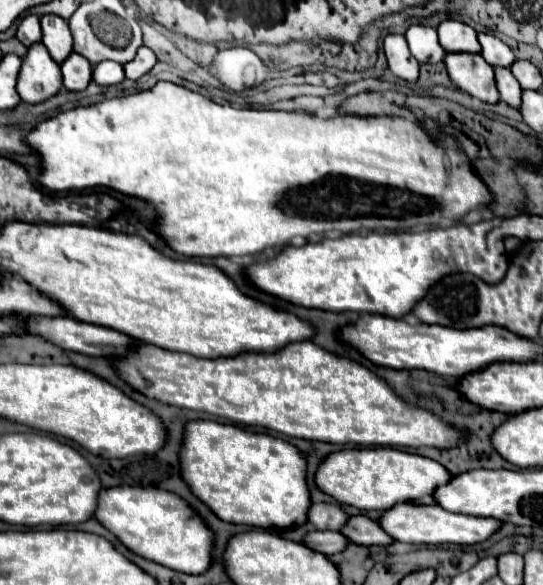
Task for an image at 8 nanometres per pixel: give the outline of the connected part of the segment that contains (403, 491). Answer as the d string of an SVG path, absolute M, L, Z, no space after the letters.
M373 447L373 449L341 449L335 453L329 453L315 471L315 485L331 495L341 505L351 505L361 511L387 511L397 503L423 503L423 505L435 505L433 489L447 483L451 479L451 473L439 465L433 459L405 453L391 447Z

